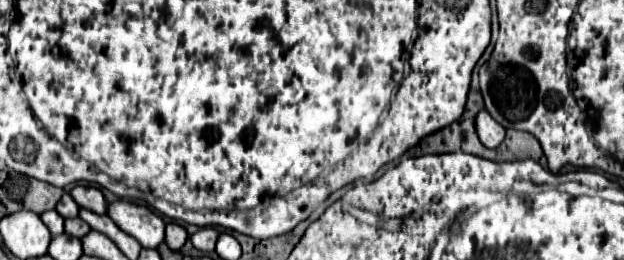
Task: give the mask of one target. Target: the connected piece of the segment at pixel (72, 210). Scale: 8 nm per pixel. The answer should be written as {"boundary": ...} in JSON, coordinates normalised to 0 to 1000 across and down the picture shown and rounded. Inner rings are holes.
{"boundary":[[[106,742],[106,750],[103,750],[103,765],[96,765],[96,781],[90,788],[90,812],[93,812],[103,842],[109,842],[109,835],[125,835],[128,796],[125,796],[125,788],[122,788],[122,773]]]}

